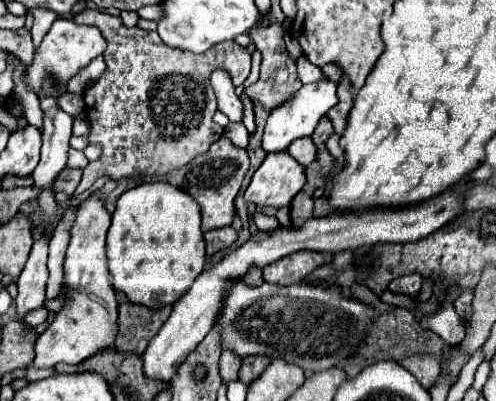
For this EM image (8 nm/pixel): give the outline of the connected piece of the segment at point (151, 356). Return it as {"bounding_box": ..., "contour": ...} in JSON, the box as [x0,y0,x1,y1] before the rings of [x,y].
{"bounding_box":[143,188,465,382],"contour":[[[455,188],[455,190],[445,190],[441,196],[435,196],[431,200],[425,200],[409,208],[369,210],[359,214],[331,214],[325,218],[311,218],[299,228],[275,228],[271,232],[257,232],[245,244],[229,252],[219,264],[213,264],[211,268],[201,272],[201,276],[197,276],[197,280],[193,282],[191,290],[177,304],[173,304],[173,312],[169,320],[161,326],[157,336],[149,342],[147,350],[143,352],[145,376],[159,378],[163,382],[173,378],[177,366],[185,362],[185,358],[209,334],[215,320],[219,318],[229,284],[233,280],[241,280],[249,272],[249,268],[253,266],[263,268],[299,250],[325,252],[329,256],[343,250],[367,250],[375,244],[385,244],[385,242],[415,242],[429,236],[437,228],[443,228],[445,224],[453,222],[457,216],[461,216],[465,212],[465,206],[461,202],[463,202],[463,194],[457,192]]]}

